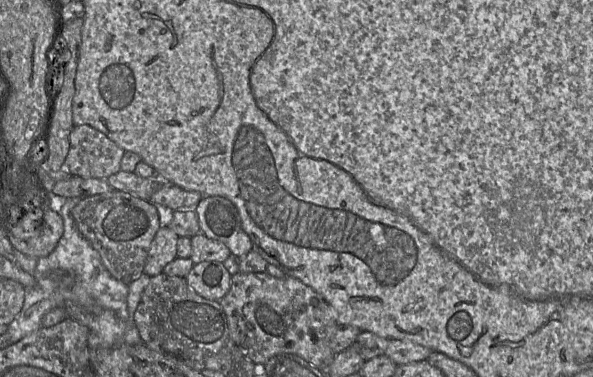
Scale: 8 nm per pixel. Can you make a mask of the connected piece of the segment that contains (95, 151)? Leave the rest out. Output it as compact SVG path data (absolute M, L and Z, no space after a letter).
M77 125L70 133L70 148L64 164L71 175L106 180L121 170L124 153L124 149L99 130Z

